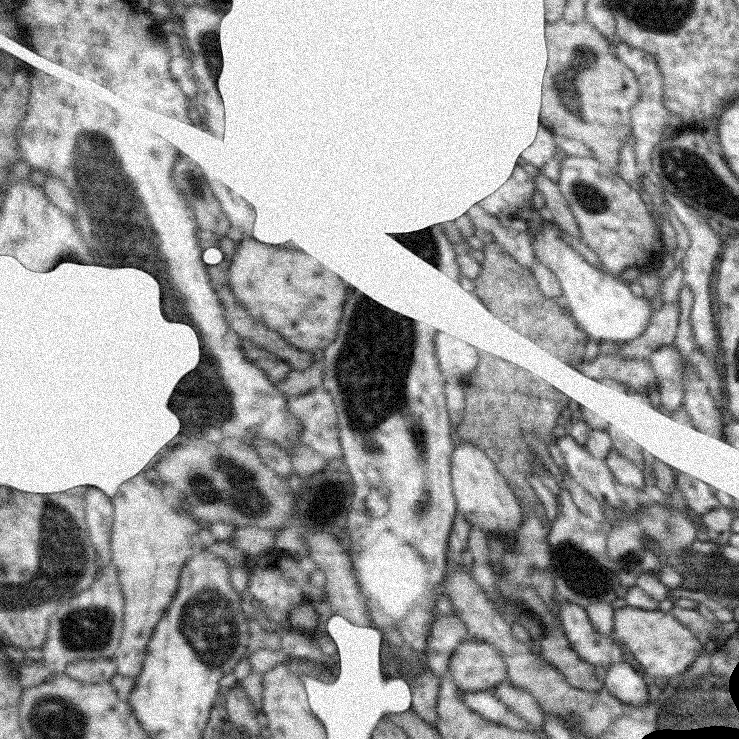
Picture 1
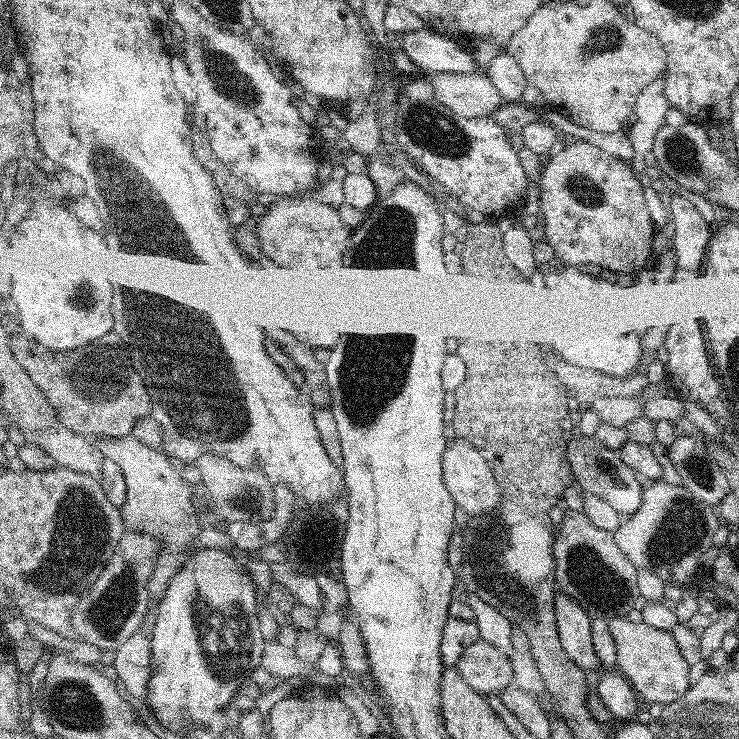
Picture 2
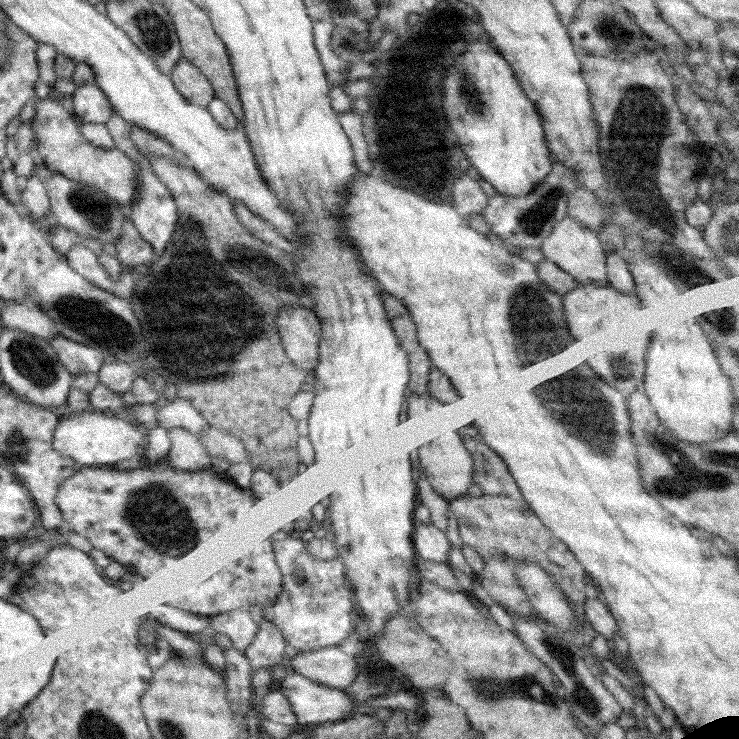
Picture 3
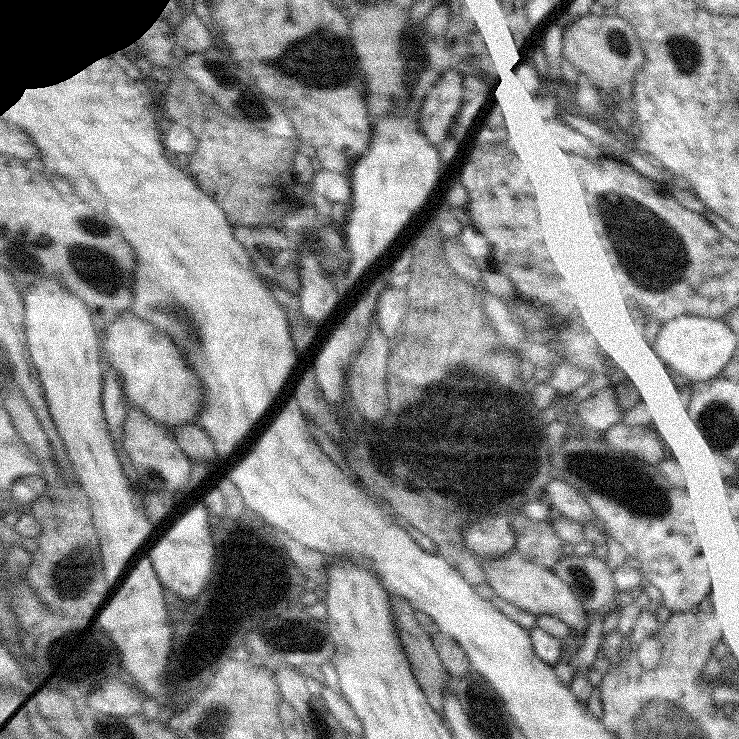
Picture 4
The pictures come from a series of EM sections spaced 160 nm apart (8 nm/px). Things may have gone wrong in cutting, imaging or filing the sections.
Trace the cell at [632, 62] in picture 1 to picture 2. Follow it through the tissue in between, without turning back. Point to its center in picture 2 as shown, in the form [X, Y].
[651, 109]

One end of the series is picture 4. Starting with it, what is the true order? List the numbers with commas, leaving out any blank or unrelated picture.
4, 3, 2, 1

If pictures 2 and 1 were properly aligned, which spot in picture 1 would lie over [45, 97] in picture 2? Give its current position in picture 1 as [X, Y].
[38, 98]

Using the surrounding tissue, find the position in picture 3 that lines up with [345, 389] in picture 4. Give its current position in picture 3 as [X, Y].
[352, 339]

